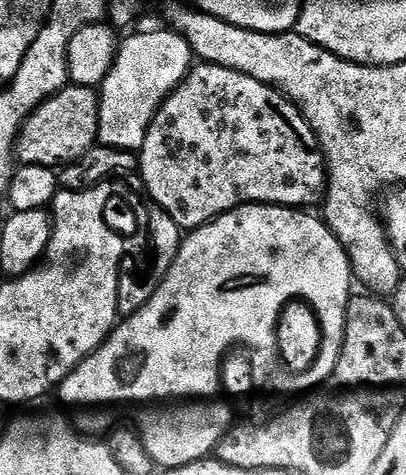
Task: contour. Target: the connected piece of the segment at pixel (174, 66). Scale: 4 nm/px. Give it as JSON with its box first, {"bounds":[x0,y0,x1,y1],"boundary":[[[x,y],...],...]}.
{"bounds":[99,29,194,152],"boundary":[[[169,29],[137,34],[123,45],[121,42],[113,67],[99,90],[99,144],[129,152],[141,150],[159,105],[182,83],[194,63],[193,51],[182,35]]]}

